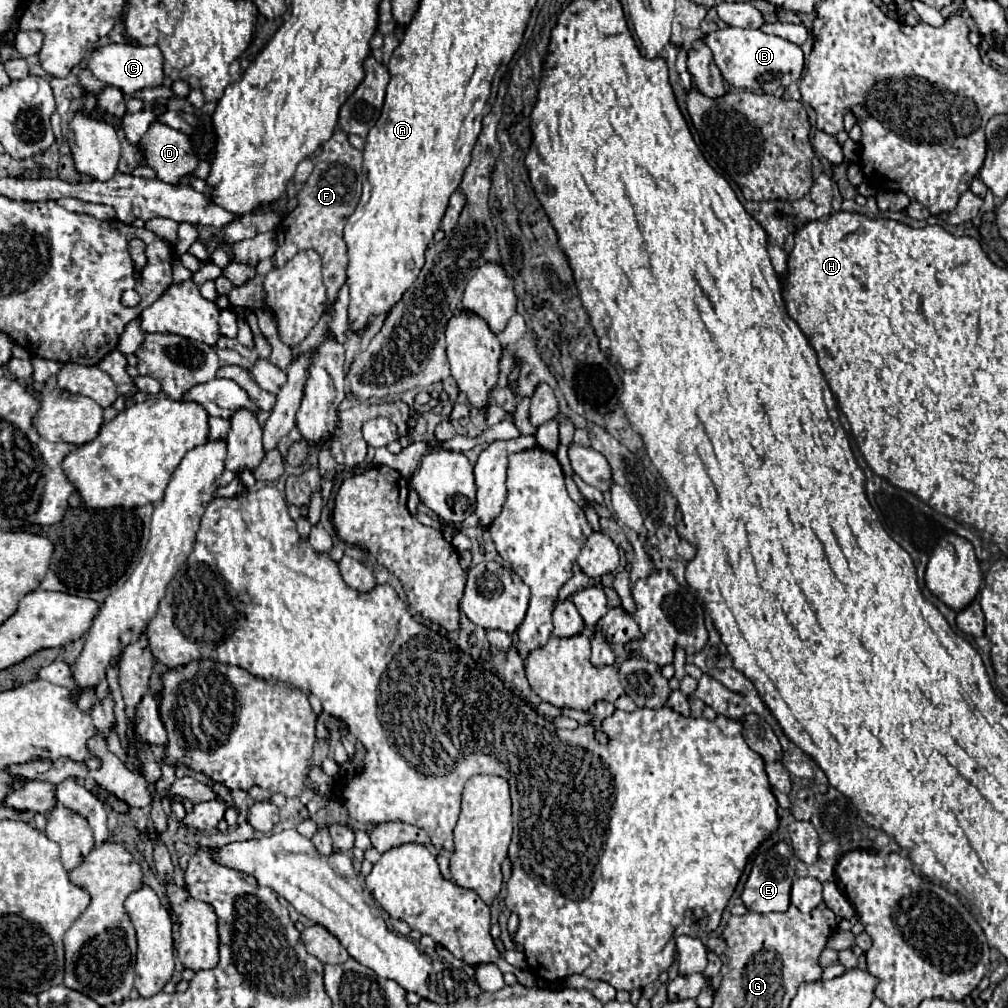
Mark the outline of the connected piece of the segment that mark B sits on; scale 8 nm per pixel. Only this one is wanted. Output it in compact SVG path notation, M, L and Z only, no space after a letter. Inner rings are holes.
M725 27L717 33L709 33L703 37L707 47L713 53L713 59L723 75L733 87L759 91L759 93L773 93L779 87L787 87L799 81L805 59L799 45L777 37L767 35L761 29L739 29L739 27Z

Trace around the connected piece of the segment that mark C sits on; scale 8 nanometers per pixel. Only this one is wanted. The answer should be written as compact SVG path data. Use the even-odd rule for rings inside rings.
M109 43L93 51L89 69L99 81L105 81L107 85L117 87L123 93L133 93L145 87L159 87L163 83L163 61L165 61L163 53L157 45L139 47L139 45L129 45L129 43L123 43L123 45Z

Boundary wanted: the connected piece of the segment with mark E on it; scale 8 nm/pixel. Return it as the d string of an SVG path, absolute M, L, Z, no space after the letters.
M779 841L771 851L763 853L761 857L755 857L753 861L753 869L751 875L745 883L743 889L743 903L749 911L757 911L757 913L769 913L769 911L787 911L789 909L789 893L791 893L791 883L795 879L795 855L793 849L785 843Z

